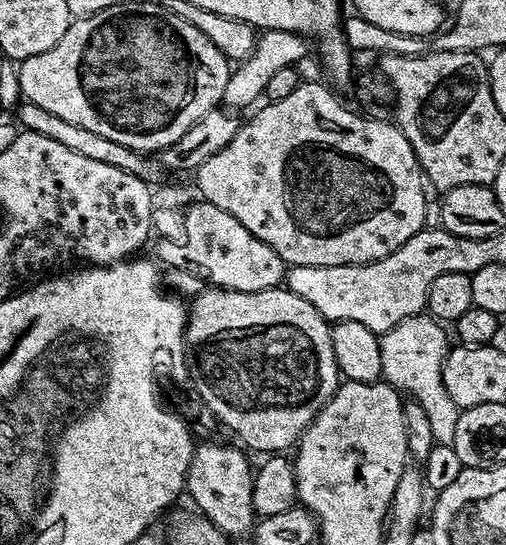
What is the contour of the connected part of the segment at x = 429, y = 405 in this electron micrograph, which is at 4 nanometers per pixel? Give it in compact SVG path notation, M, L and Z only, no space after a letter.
M431 315L411 316L380 336L380 353L383 379L405 397L416 400L422 406L430 422L430 434L435 443L451 445L462 410L454 398L446 394L446 386L442 382L442 366L450 347L444 328L445 325Z

